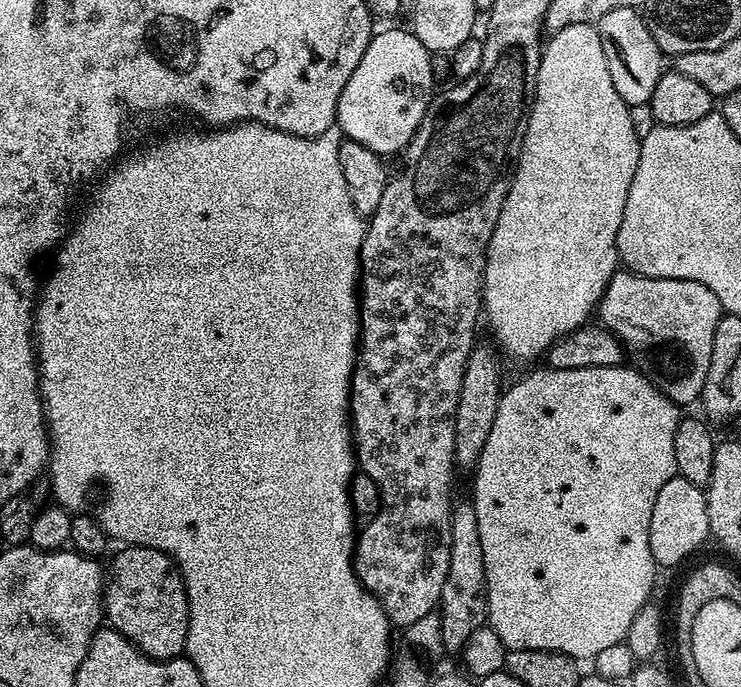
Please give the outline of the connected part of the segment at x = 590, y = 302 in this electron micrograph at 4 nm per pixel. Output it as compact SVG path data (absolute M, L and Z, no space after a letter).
M567 25L565 29L551 33L550 41L542 48L536 94L532 98L532 106L528 113L528 125L524 131L524 141L520 147L520 157L516 159L514 171L511 173L512 185L508 188L506 198L502 202L502 210L498 214L498 222L494 226L494 234L488 243L488 253L484 263L484 287L482 289L482 316L488 319L488 328L494 339L500 343L499 351L508 356L517 356L520 360L528 360L531 356L543 357L548 348L575 328L582 328L589 323L588 316L597 311L601 297L604 296L610 278L618 270L616 255L616 239L618 226L622 226L622 218L626 210L626 194L630 194L630 182L634 182L634 170L638 170L638 154L642 137L634 134L634 126L630 126L630 105L614 90L614 82L610 79L610 66L606 66L606 54L602 54L602 38L597 25Z

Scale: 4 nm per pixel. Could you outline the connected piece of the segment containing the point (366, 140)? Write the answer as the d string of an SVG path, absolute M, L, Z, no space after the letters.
M390 28L373 33L361 61L354 68L354 73L350 74L349 81L339 95L336 111L336 124L339 131L347 139L358 142L379 156L401 153L417 132L436 90L431 60L433 60L431 53L428 53L418 38L414 38L409 29Z

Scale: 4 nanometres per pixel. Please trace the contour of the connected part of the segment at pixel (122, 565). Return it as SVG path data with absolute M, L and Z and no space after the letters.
M124 546L121 552L106 568L104 581L104 616L114 630L118 630L134 645L139 652L152 660L175 660L183 653L188 629L188 591L184 588L184 579L166 553L153 548Z

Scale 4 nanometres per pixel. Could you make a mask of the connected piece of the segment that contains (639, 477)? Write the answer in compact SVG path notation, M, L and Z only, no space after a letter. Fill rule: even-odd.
M541 366L537 372L532 372L529 376L521 378L517 384L512 384L503 389L500 401L498 402L498 414L494 414L494 427L490 429L490 438L486 438L486 446L482 446L480 460L474 469L476 475L476 517L478 518L478 534L482 538L482 558L484 559L484 587L488 590L488 619L487 627L502 638L505 649L508 650L550 650L551 652L565 652L567 656L573 656L578 662L591 661L593 656L597 656L602 650L615 644L623 644L628 639L630 622L634 622L634 614L642 610L644 604L649 603L652 587L656 584L656 571L658 565L654 554L650 550L650 514L654 510L654 498L658 498L658 490L670 482L672 476L677 475L676 459L674 458L674 430L678 422L682 419L681 409L670 397L662 394L656 387L646 379L641 372L637 372L635 367L617 366L615 368L583 368L582 370L558 370Z

